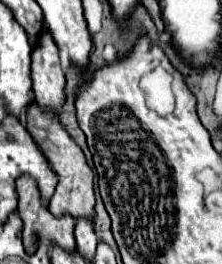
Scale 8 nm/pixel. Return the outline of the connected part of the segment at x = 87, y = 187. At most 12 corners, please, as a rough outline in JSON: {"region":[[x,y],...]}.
{"region":[[29,109],[27,131],[59,183],[55,217],[95,217],[93,171],[59,121]]}

